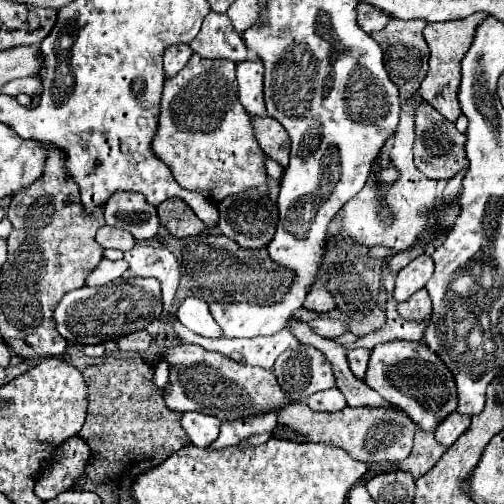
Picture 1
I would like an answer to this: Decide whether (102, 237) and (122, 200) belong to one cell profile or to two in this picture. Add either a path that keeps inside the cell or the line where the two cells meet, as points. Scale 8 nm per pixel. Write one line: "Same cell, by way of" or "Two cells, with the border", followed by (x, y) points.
Two cells, with the border (106, 224), (110, 225), (111, 227), (116, 227), (117, 229), (124, 229), (125, 231), (128, 231), (136, 239), (136, 242)

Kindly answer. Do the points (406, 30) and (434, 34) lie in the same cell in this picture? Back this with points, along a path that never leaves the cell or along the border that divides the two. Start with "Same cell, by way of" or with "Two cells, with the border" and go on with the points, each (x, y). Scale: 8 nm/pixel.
Two cells, with the border (418, 94), (421, 83), (428, 71), (430, 51), (422, 32), (427, 22)

